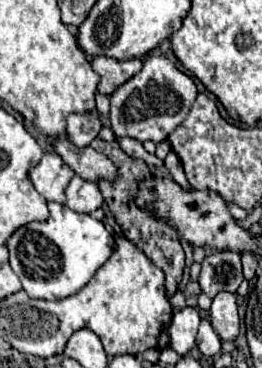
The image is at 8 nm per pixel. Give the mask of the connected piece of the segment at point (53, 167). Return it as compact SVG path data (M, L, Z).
M44 153L40 163L30 169L30 179L38 193L46 197L46 201L66 203L64 189L74 177L74 171L56 155L56 153Z

